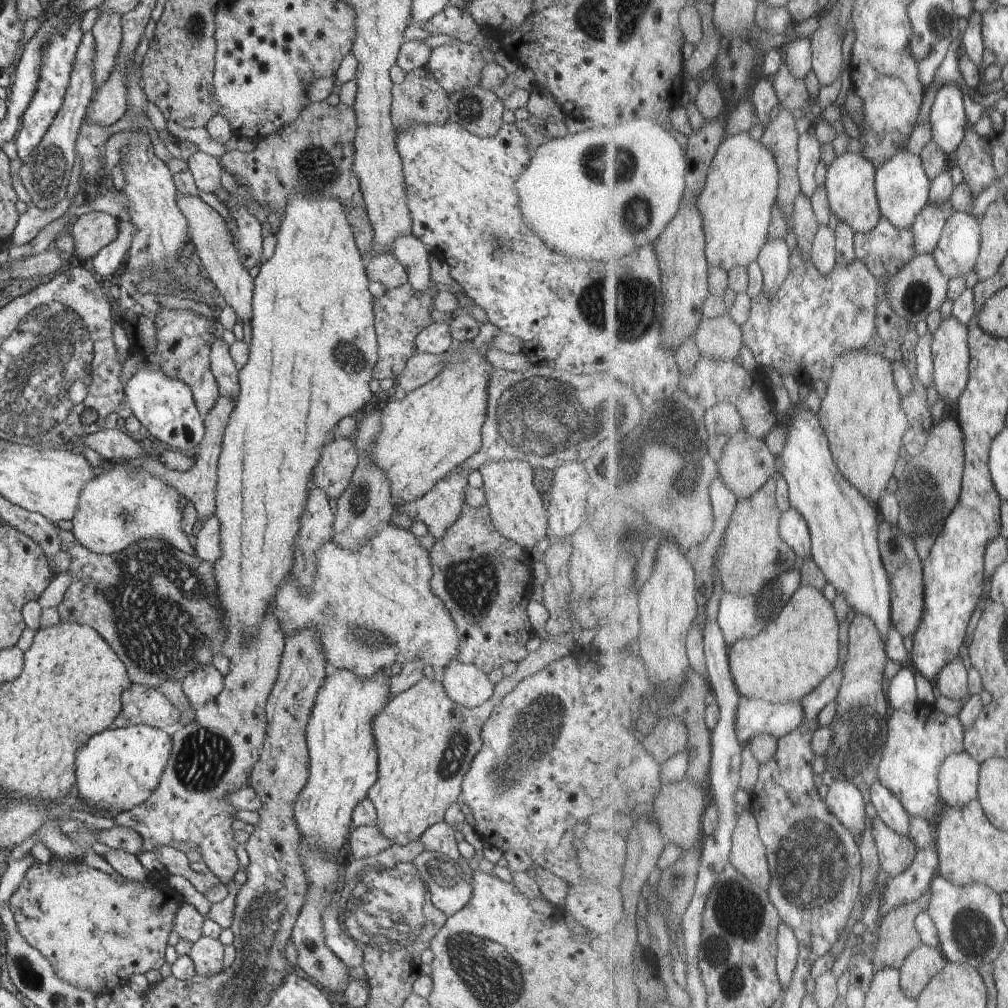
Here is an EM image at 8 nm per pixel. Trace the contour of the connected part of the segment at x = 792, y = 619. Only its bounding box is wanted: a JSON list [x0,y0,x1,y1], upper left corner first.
[731,585,842,703]

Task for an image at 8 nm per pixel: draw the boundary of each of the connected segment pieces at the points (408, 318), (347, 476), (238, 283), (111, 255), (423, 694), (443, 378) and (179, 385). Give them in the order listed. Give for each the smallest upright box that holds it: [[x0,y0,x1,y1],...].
[[373,281,438,380],[313,436,358,500],[177,195,253,323],[92,220,136,276],[367,677,502,847],[367,342,492,508],[123,366,205,451]]

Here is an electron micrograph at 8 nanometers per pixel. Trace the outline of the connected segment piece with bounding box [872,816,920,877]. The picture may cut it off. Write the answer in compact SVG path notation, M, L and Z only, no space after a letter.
M880 816L874 820L872 833L881 854L882 866L890 876L904 874L915 863L920 848L912 836L899 833Z

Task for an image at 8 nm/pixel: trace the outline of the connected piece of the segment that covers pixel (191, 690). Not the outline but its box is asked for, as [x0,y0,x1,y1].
[182,663,224,708]

